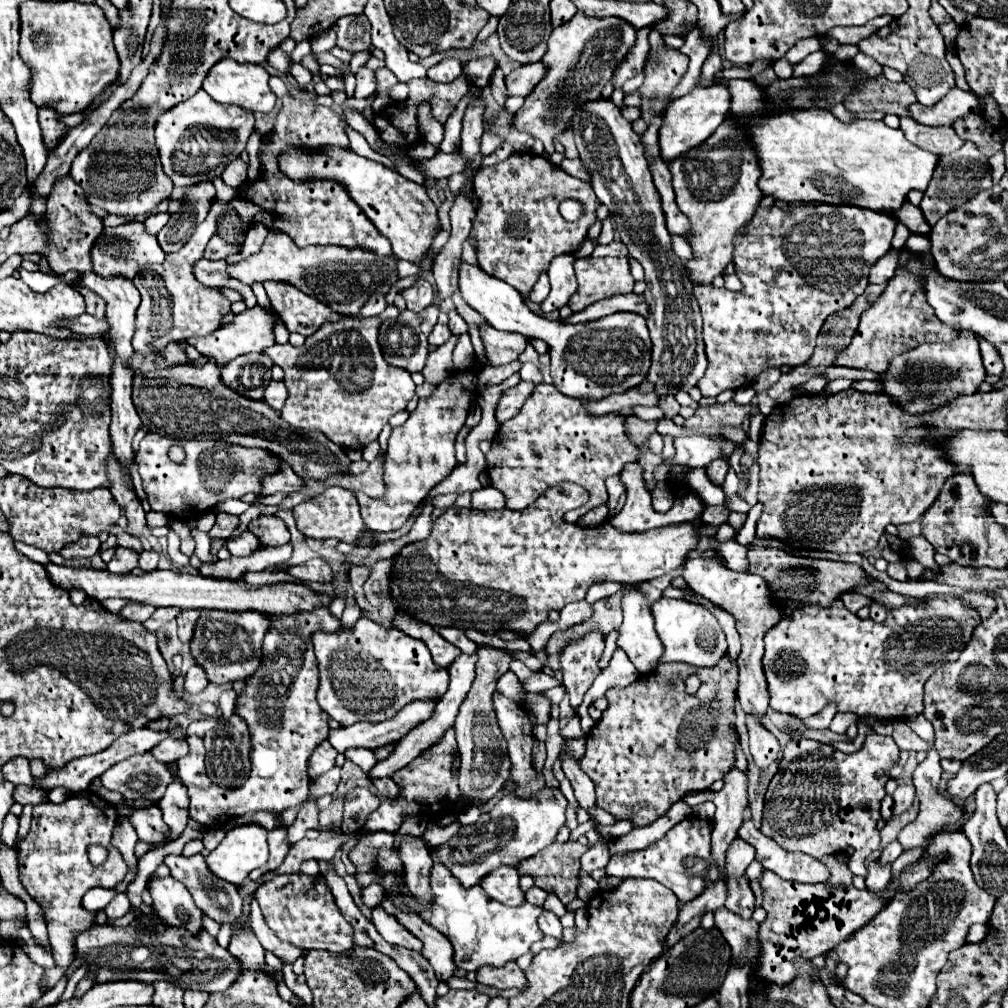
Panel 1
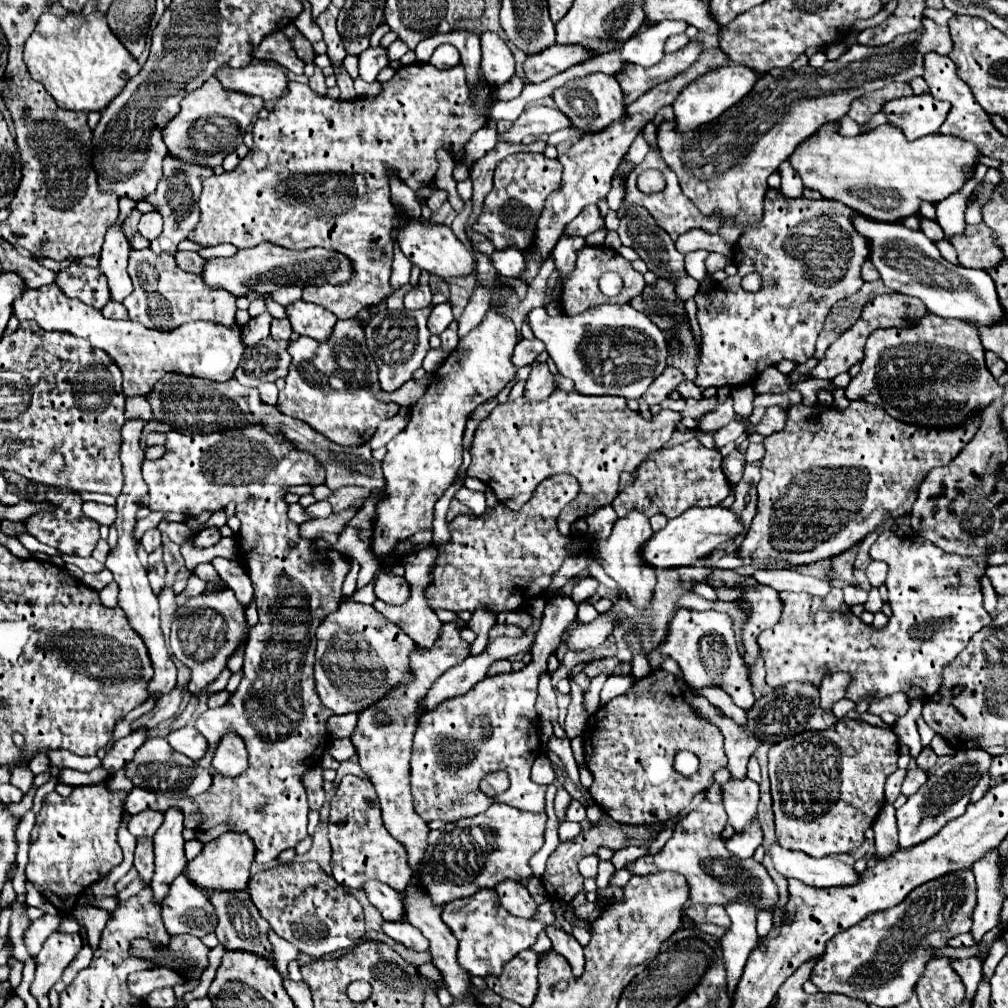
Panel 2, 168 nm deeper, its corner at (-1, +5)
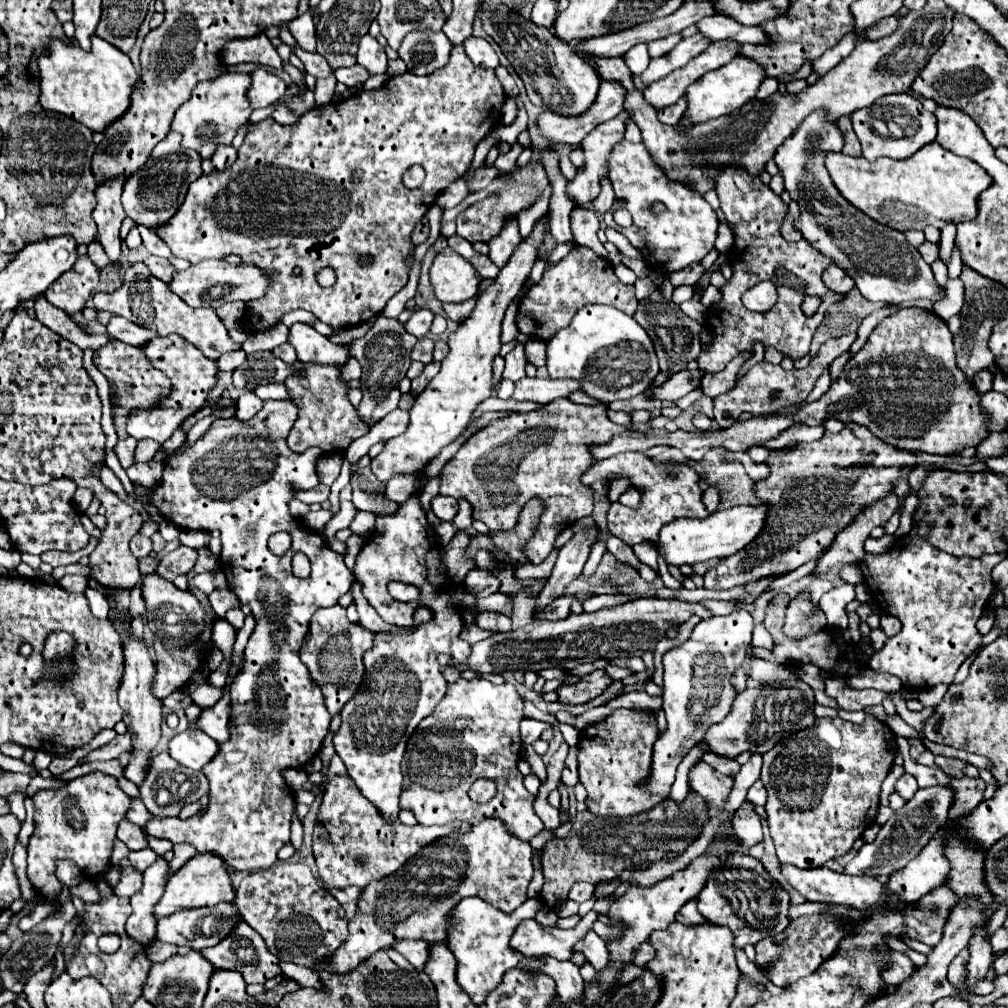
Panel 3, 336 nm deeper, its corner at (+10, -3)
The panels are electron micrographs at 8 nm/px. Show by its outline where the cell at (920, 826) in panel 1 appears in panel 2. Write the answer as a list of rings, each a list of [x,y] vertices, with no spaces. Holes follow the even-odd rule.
[[[928,747],[928,749],[924,749],[918,757],[916,757],[916,765],[922,769],[922,771],[928,771],[928,769],[934,769],[934,765],[936,765],[936,755],[932,753],[932,749]]]

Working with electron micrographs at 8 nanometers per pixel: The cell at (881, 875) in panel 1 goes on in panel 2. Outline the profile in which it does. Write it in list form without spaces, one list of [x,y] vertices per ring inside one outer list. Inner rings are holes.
[[[884,805],[884,809],[880,811],[880,815],[876,817],[874,825],[874,861],[882,861],[888,859],[892,853],[898,851],[898,827],[896,827],[896,811],[892,805]]]

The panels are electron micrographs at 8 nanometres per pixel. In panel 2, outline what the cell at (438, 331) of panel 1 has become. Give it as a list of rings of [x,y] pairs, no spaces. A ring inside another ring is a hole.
[[[442,303],[442,305],[436,305],[432,309],[432,315],[428,317],[428,329],[432,335],[440,335],[450,323],[452,323],[452,309],[448,303]]]

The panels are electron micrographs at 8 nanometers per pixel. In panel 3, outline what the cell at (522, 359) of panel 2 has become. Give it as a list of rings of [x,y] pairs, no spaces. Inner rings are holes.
[[[529,339],[525,343],[525,355],[527,355],[527,361],[529,363],[535,363],[537,367],[539,365],[545,365],[545,359],[547,359],[545,343],[541,343],[539,339]]]

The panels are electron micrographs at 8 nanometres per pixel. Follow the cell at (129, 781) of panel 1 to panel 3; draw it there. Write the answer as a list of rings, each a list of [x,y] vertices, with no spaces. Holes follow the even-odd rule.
[[[161,753],[153,757],[151,771],[147,773],[145,781],[139,785],[139,791],[145,807],[155,817],[177,817],[183,805],[195,803],[209,793],[209,781],[201,771],[189,771],[187,767],[181,767],[181,763],[177,763],[169,753]]]

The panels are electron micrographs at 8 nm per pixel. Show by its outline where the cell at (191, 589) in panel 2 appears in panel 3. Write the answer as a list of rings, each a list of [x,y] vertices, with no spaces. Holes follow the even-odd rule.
[[[209,571],[209,573],[201,573],[201,575],[197,575],[197,577],[195,577],[195,581],[193,581],[193,583],[195,583],[203,593],[211,593],[211,591],[215,589],[213,575],[215,575],[213,571]]]

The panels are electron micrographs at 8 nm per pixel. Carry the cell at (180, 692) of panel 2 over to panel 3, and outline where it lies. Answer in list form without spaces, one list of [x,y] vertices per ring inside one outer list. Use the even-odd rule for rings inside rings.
[[[125,733],[125,735],[117,735],[111,743],[91,751],[81,763],[89,763],[89,761],[107,761],[107,759],[115,759],[119,757],[121,753],[125,751],[131,751],[131,735]]]

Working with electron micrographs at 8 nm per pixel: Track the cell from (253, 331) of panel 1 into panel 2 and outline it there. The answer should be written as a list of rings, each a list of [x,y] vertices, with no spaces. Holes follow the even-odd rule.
[[[56,283],[40,289],[24,289],[12,307],[12,313],[18,317],[18,321],[36,321],[44,331],[70,333],[74,337],[86,339],[92,347],[104,349],[124,373],[126,397],[150,393],[152,385],[162,379],[166,371],[226,381],[234,375],[234,369],[238,367],[238,361],[246,349],[242,341],[244,327],[240,323],[234,323],[232,327],[220,327],[220,323],[194,321],[172,331],[156,331],[136,321],[106,319],[98,309],[78,299],[66,297],[66,293]]]

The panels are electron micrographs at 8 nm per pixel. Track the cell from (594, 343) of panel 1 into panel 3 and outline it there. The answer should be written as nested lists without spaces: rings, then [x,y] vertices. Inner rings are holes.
[[[589,305],[577,311],[571,325],[567,329],[557,331],[553,339],[547,341],[547,369],[551,379],[577,379],[583,387],[583,393],[595,397],[603,403],[611,403],[617,399],[631,399],[643,393],[655,379],[653,373],[653,357],[655,349],[641,325],[635,323],[633,317],[621,313],[619,309],[605,307],[605,305]]]

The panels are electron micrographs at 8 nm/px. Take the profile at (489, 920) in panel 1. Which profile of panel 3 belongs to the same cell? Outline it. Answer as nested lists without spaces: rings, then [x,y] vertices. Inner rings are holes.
[[[479,897],[463,899],[451,911],[449,923],[449,949],[457,959],[457,983],[461,989],[471,997],[471,1001],[479,1007],[485,1003],[487,995],[501,983],[505,971],[517,967],[523,959],[521,953],[509,947],[509,939],[517,929],[517,923],[525,919],[533,919],[535,913],[541,909],[539,899],[527,899],[517,911],[503,913],[497,907],[485,903]]]

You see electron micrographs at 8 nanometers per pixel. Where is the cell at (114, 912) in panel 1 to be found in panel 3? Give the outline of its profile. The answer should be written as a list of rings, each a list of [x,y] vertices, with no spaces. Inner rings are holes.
[[[119,867],[119,883],[115,887],[115,895],[119,897],[131,897],[133,893],[137,893],[141,889],[141,871],[137,871],[135,867]]]

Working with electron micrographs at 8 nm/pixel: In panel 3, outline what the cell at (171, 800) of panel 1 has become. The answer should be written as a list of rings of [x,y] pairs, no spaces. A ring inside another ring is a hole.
[[[159,857],[149,869],[143,871],[143,887],[131,897],[133,913],[127,921],[127,935],[141,945],[149,945],[155,939],[157,919],[153,917],[153,907],[163,895],[167,869],[169,863]]]

